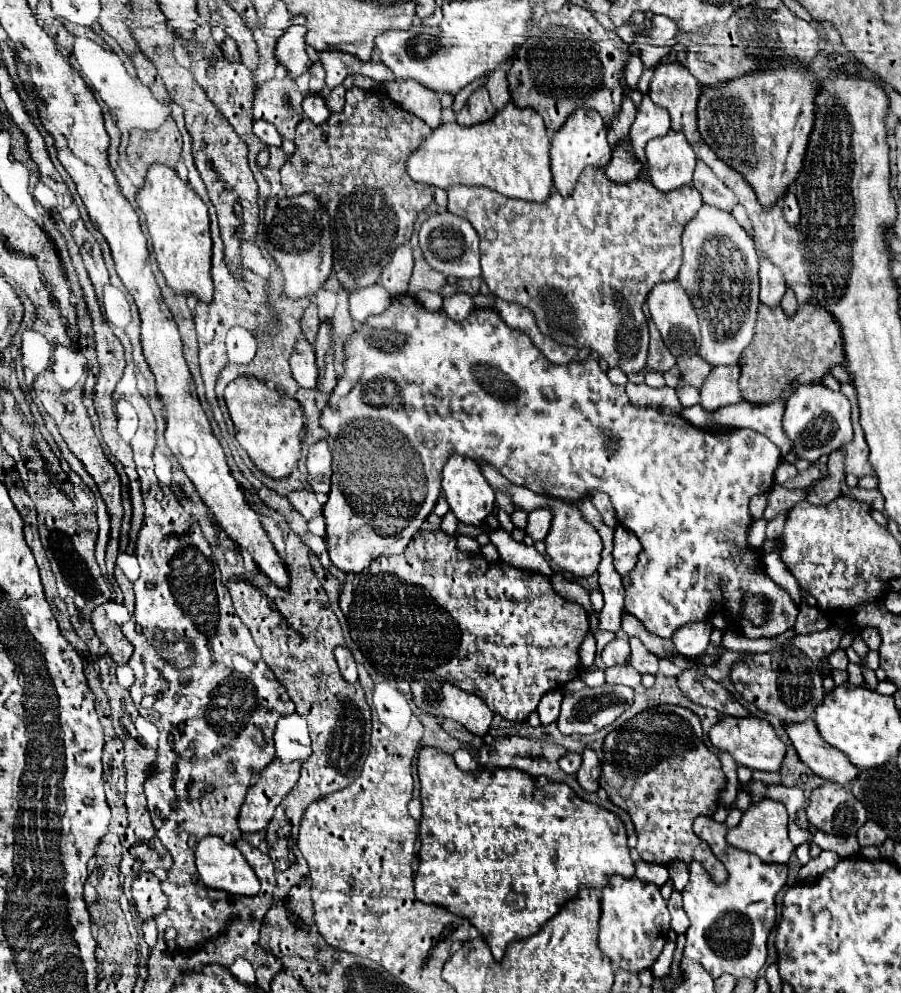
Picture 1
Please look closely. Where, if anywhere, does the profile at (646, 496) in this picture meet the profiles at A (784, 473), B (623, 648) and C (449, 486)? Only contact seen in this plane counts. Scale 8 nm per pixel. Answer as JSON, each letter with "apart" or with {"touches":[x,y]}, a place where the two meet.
{"A":{"touches":[774,471]},"B":"apart","C":{"touches":[447,459]}}

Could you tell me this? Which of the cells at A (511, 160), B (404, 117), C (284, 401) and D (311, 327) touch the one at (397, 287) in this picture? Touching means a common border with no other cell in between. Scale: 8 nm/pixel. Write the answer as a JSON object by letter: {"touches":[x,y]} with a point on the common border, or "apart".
{"A":"apart","B":{"touches":[387,263]},"C":"apart","D":"apart"}

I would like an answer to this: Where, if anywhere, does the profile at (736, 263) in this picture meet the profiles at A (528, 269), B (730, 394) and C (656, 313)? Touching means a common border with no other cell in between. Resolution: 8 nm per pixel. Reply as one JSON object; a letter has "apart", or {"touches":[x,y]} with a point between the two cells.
{"A":{"touches":[681,240]},"B":{"touches":[725,365]},"C":{"touches":[692,303]}}

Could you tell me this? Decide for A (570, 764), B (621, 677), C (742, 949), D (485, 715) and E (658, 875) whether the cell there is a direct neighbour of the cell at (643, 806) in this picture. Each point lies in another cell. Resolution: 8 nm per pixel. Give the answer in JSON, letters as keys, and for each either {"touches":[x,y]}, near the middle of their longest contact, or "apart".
{"A":"apart","B":"apart","C":{"touches":[711,850]},"D":"apart","E":{"touches":[653,861]}}

